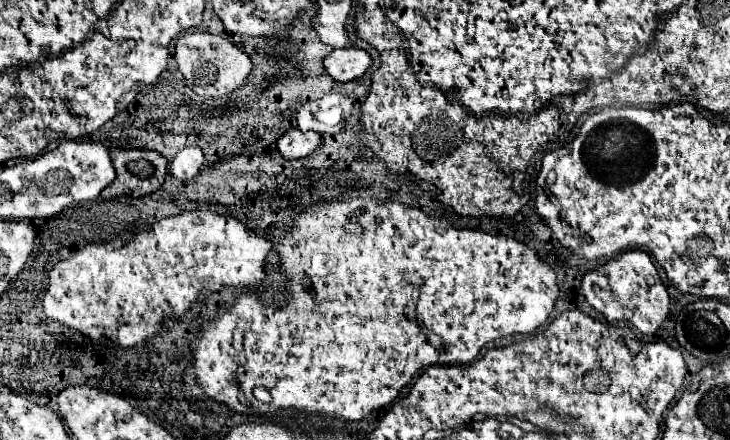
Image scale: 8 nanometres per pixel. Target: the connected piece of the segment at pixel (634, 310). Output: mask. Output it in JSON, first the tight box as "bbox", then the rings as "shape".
{"bbox":[582,251,670,333],"shape":[[[626,251],[616,259],[588,271],[582,279],[582,293],[590,307],[600,311],[608,323],[628,321],[640,333],[654,333],[668,315],[670,297],[646,251]]]}

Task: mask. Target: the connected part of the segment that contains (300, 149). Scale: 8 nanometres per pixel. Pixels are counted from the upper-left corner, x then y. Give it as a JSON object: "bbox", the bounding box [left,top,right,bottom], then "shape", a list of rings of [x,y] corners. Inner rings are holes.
{"bbox":[276,129,322,159],"shape":[[[288,129],[278,141],[276,149],[284,159],[300,159],[310,155],[318,145],[322,143],[322,137],[318,133],[302,133],[300,129]]]}

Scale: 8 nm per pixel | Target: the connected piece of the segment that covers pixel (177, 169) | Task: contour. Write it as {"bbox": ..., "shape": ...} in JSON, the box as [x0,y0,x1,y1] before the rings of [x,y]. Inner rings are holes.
{"bbox":[168,147,204,181],"shape":[[[186,147],[174,155],[168,169],[176,179],[188,181],[200,173],[202,161],[204,161],[204,153],[200,147]]]}

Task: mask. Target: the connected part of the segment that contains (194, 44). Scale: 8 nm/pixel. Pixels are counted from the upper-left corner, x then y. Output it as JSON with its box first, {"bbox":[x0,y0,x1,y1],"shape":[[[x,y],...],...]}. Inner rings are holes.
{"bbox":[174,33,252,97],"shape":[[[184,33],[178,37],[176,41],[176,53],[174,53],[174,59],[178,63],[178,69],[180,73],[184,75],[184,79],[188,81],[188,85],[200,95],[204,93],[206,97],[224,97],[224,95],[230,95],[232,89],[240,87],[244,83],[244,79],[248,77],[248,73],[252,71],[252,61],[250,57],[238,47],[234,45],[232,41],[220,37],[220,35],[212,35],[212,33]]]}

